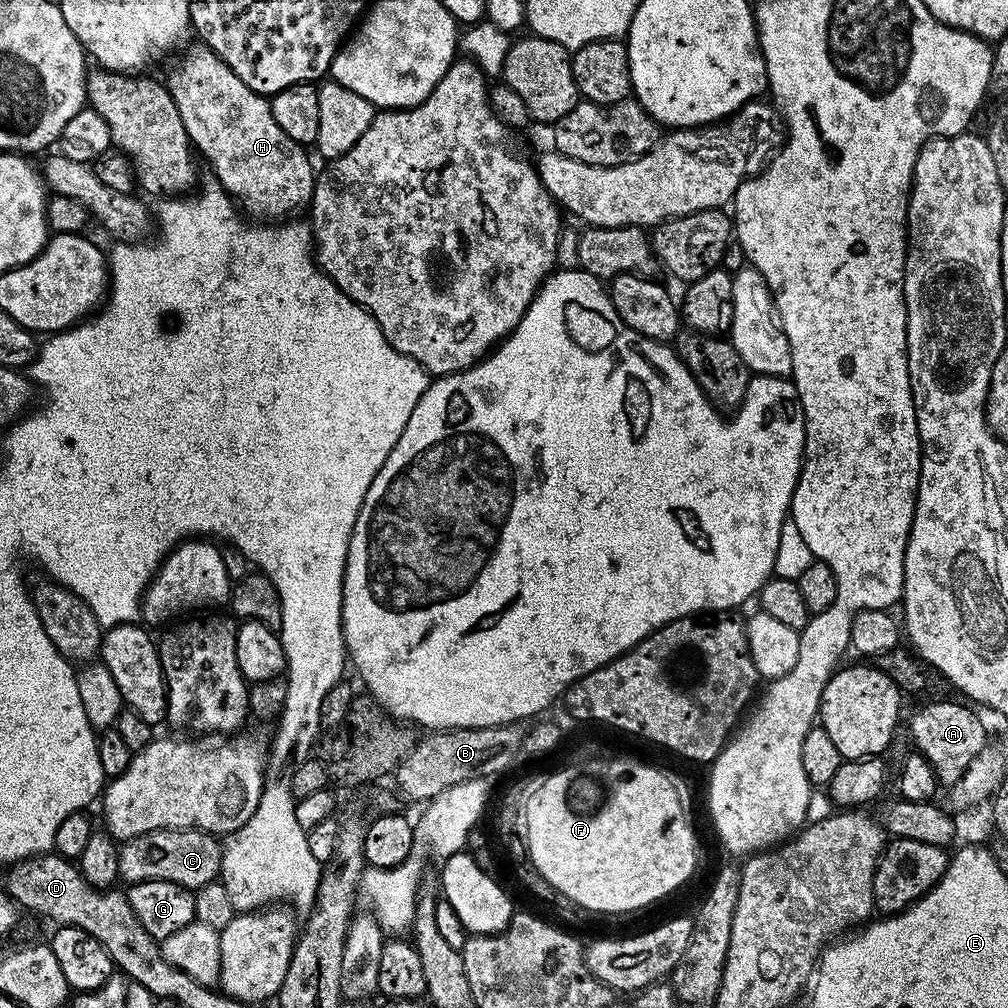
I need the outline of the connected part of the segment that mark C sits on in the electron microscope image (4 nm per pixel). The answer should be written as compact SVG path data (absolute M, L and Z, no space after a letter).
M197 828L154 830L119 845L120 880L128 886L161 880L195 890L217 883L223 853L221 841L211 832L200 832Z

